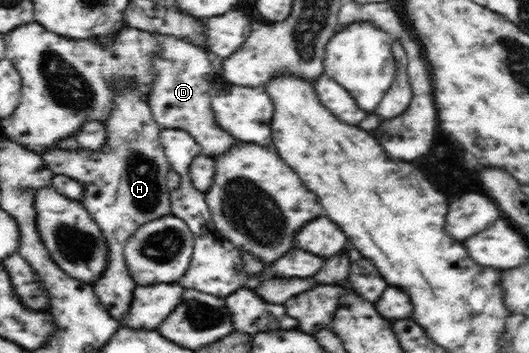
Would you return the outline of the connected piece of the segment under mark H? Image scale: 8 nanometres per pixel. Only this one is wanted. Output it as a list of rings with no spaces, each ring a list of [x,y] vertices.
[[[125,81],[118,90],[121,92],[112,98],[110,115],[103,122],[107,133],[107,140],[100,151],[85,150],[79,147],[77,150],[49,148],[40,154],[44,164],[55,175],[65,175],[81,183],[87,190],[86,198],[81,201],[92,220],[97,222],[101,233],[104,234],[109,249],[109,264],[104,274],[91,284],[94,292],[100,299],[104,308],[109,310],[111,316],[125,316],[133,298],[133,288],[136,288],[135,280],[129,276],[129,268],[125,263],[124,248],[128,238],[151,220],[170,215],[171,198],[170,189],[167,188],[167,173],[170,171],[167,155],[165,155],[161,141],[162,129],[153,118],[150,106],[141,99],[141,91],[131,87],[131,81]]]

